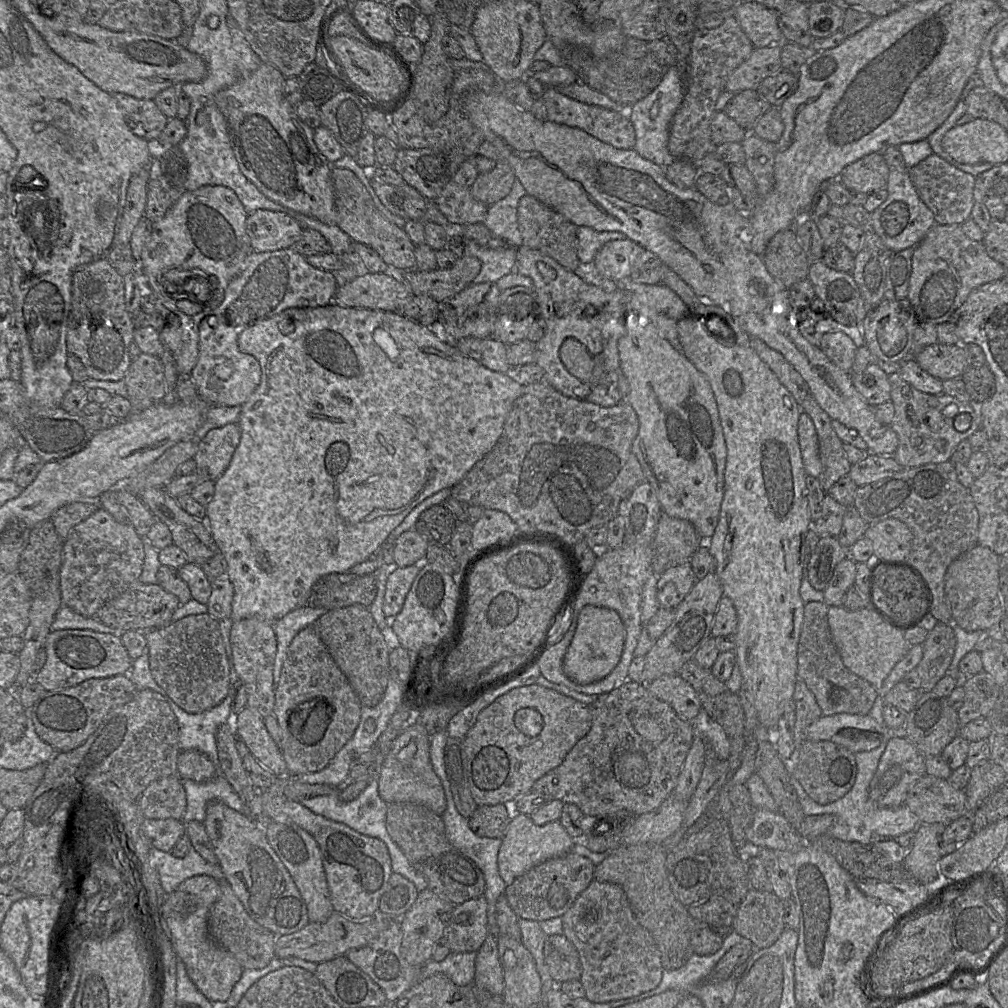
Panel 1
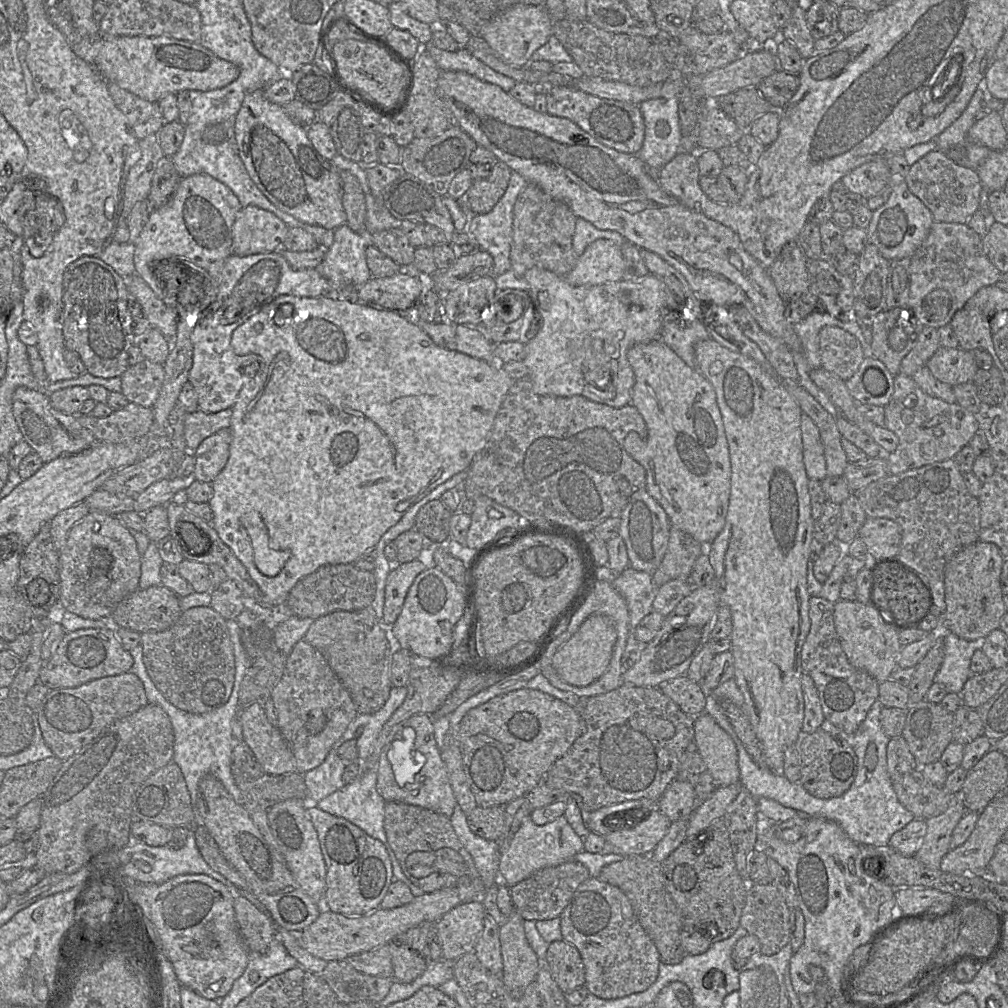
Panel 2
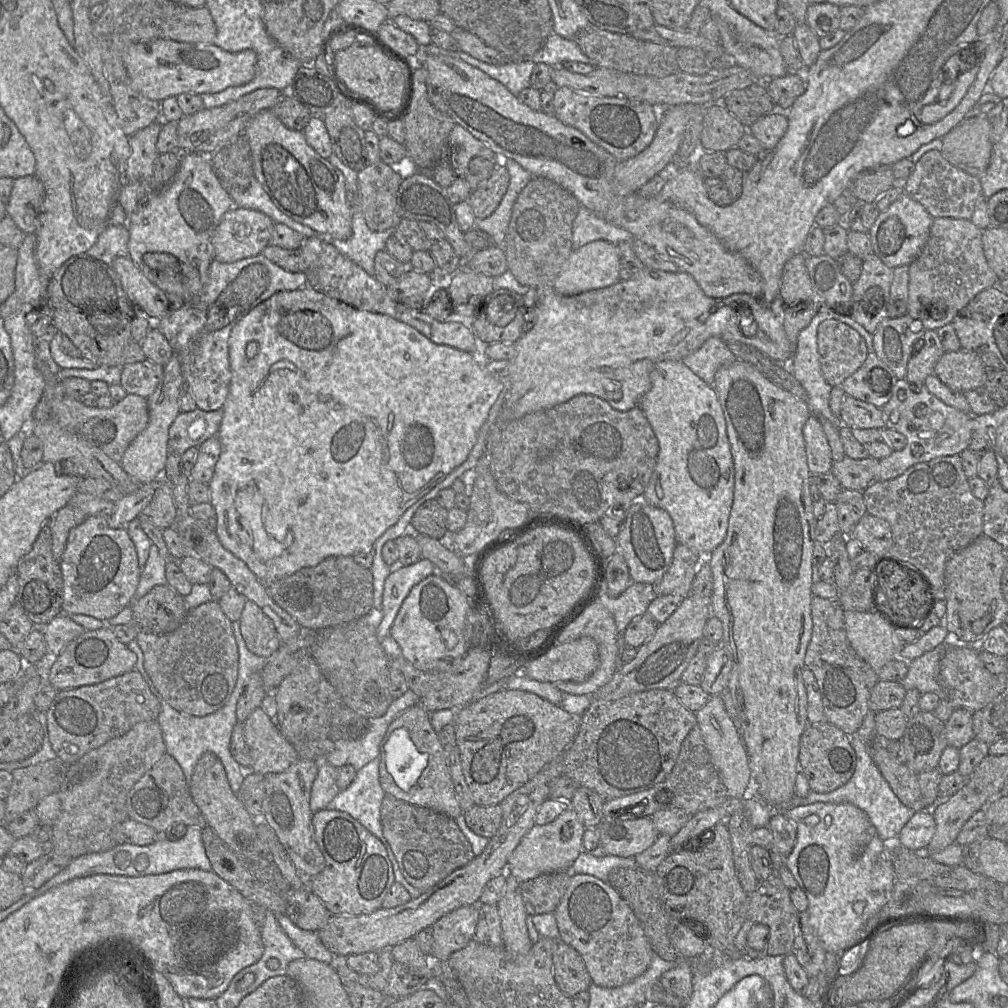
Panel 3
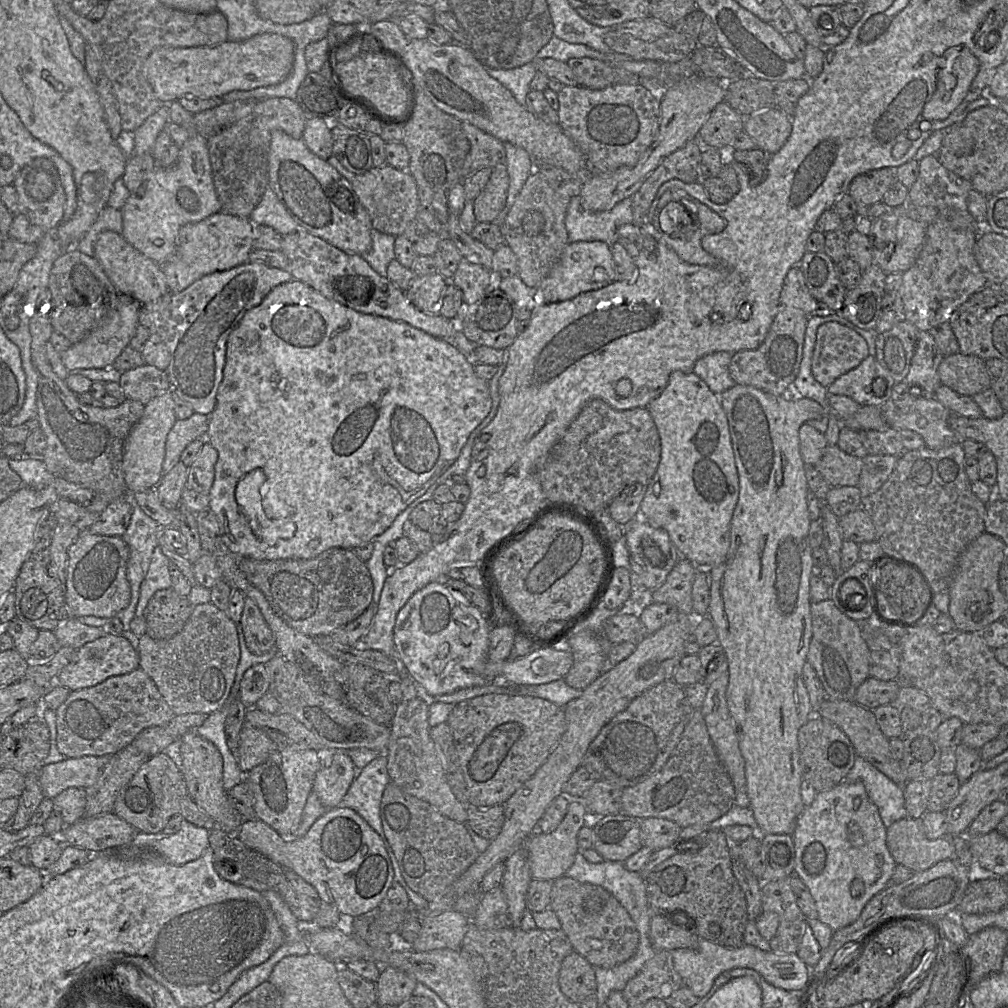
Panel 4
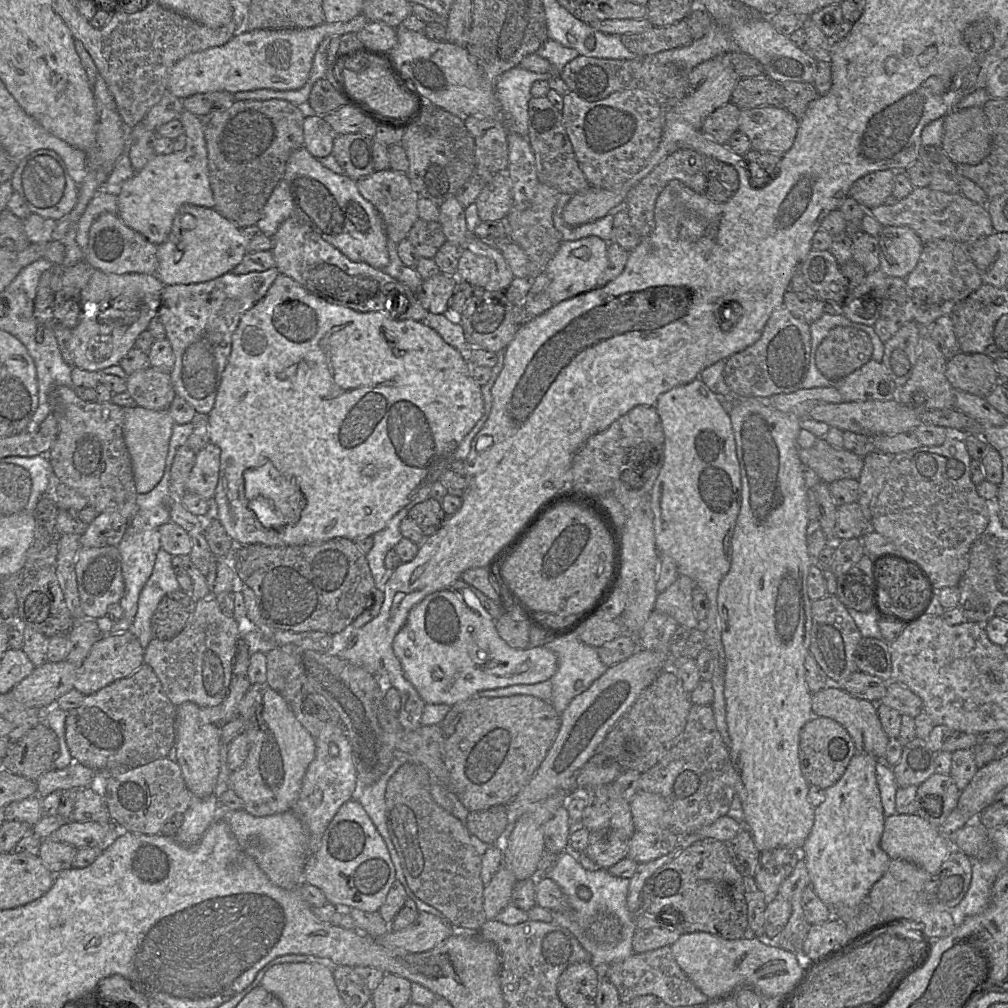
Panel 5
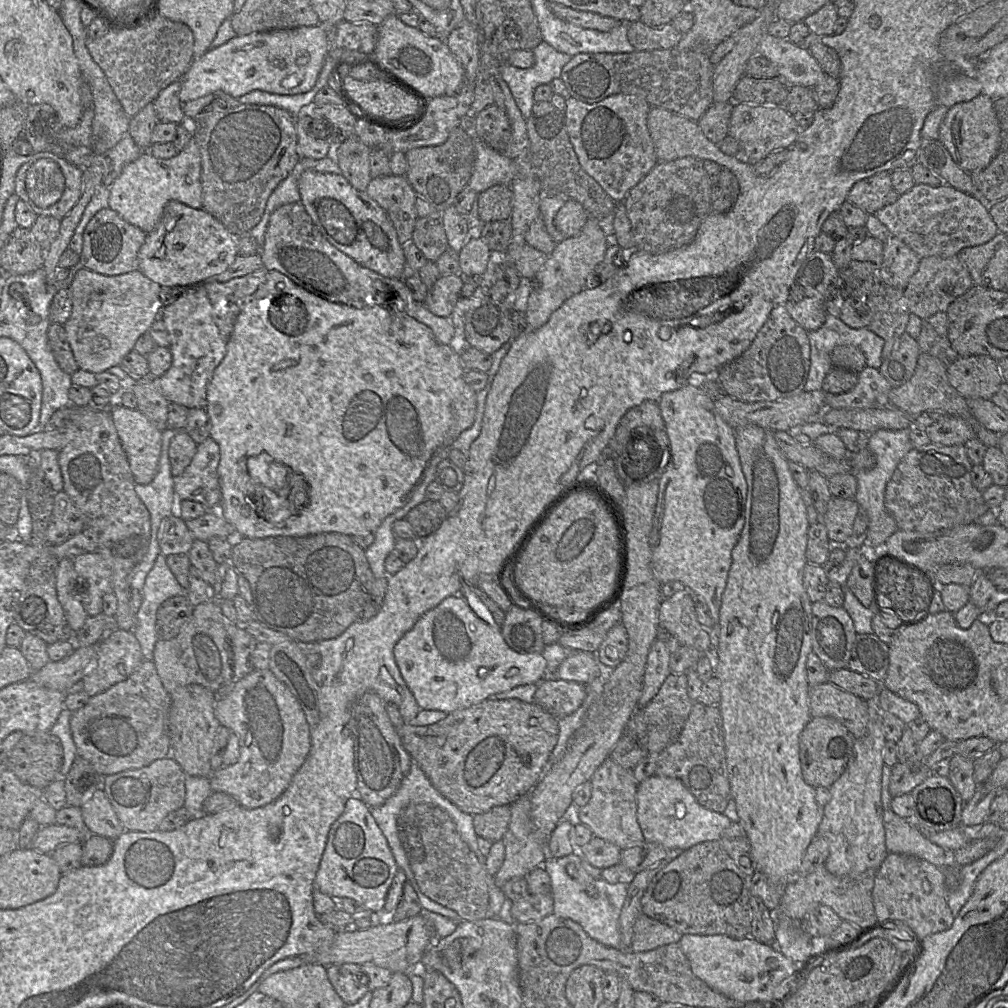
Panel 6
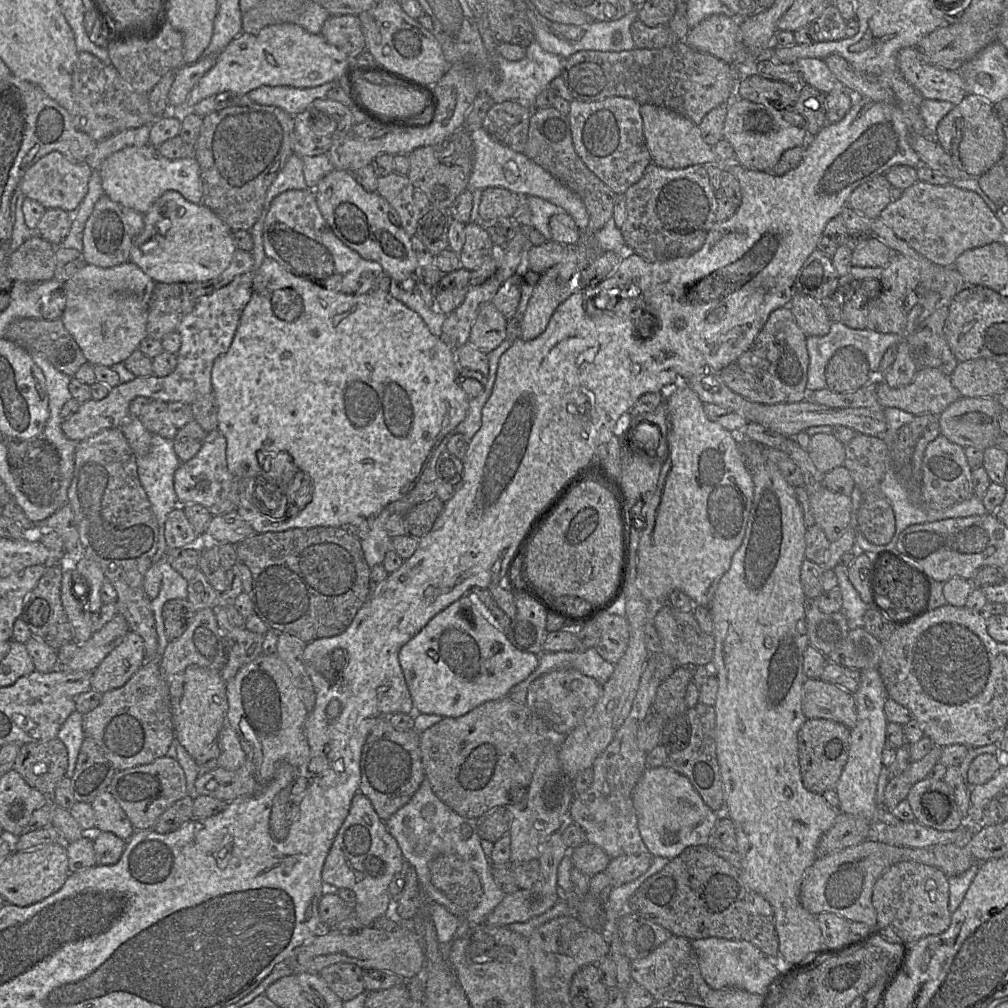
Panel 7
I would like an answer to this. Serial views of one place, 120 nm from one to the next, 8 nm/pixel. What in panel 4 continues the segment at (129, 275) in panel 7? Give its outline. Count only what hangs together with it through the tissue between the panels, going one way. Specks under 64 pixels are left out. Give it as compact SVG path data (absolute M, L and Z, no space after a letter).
M119 293L108 306L108 310L96 326L82 341L74 343L60 357L65 367L71 372L75 369L103 369L113 367L114 361L129 345L137 326L142 304L133 297Z

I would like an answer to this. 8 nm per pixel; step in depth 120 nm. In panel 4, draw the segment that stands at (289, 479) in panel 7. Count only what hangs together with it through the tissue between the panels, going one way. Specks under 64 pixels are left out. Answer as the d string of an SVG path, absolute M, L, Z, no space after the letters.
M255 469L242 477L235 490L235 499L238 505L242 508L247 517L250 527L255 536L261 540L261 521L265 519L256 520L255 503L263 501L262 494L265 494L266 475L261 469Z

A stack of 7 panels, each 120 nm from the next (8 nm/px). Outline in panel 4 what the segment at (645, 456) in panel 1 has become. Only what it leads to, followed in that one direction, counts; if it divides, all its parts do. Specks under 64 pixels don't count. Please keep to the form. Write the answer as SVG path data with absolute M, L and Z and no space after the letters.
M674 371L670 374L669 381L665 389L658 397L649 402L647 409L657 427L660 437L661 458L655 474L647 485L645 495L640 504L639 516L652 527L662 528L667 531L670 540L677 548L681 557L688 559L698 568L709 570L722 563L728 553L730 546L731 519L739 495L739 477L735 464L729 425L727 416L720 402L720 397L714 394L707 384L694 372L684 373L682 371Z

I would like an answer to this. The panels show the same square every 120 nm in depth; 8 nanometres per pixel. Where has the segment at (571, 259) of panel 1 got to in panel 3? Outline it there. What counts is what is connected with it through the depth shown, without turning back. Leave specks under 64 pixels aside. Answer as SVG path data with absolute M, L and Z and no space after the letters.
M532 177L520 192L512 209L504 251L508 270L521 285L552 287L573 251L572 226L580 206L571 192L543 177Z

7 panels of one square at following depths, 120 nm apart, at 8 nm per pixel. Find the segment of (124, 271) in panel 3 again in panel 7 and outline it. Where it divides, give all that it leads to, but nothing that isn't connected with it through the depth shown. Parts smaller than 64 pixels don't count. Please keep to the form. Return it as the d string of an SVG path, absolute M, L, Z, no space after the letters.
M103 195L96 202L83 231L82 259L85 263L109 268L130 261L133 239L144 228L143 214L112 201Z

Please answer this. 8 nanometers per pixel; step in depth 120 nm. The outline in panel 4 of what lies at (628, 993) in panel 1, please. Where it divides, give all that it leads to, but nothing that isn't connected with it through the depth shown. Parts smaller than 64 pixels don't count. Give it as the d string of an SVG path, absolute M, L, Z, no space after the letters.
M562 876L553 881L550 909L557 915L561 929L575 952L582 955L593 967L611 968L630 959L637 951L640 935L635 923L621 903L601 886L581 883Z

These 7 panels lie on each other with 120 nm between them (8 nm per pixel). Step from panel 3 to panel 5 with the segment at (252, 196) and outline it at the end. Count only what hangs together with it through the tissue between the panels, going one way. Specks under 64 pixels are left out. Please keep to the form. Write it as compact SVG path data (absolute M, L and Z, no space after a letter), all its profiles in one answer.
M282 179L266 202L262 217L256 225L267 237L271 238L280 225L290 217L295 217L295 211L288 186Z

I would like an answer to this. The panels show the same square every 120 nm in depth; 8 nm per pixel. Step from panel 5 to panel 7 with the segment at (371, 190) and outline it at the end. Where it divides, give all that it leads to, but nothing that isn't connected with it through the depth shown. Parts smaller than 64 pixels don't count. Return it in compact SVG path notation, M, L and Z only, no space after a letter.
M391 173L379 177L376 192L396 211L403 229L413 237L417 229L419 209L414 204L414 186L408 177Z

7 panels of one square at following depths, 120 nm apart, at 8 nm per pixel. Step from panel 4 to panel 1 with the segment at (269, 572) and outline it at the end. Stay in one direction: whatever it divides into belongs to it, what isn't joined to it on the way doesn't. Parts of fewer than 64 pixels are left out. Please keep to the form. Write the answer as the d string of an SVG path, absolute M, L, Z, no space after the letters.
M331 573L312 586L307 606L333 610L354 604L369 607L377 594L373 574Z

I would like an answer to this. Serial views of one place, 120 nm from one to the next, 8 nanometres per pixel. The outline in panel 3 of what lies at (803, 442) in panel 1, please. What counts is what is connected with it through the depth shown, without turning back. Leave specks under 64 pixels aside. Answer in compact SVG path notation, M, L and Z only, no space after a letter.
M811 415L804 424L802 432L811 475L829 473L833 464L832 452L820 420Z

